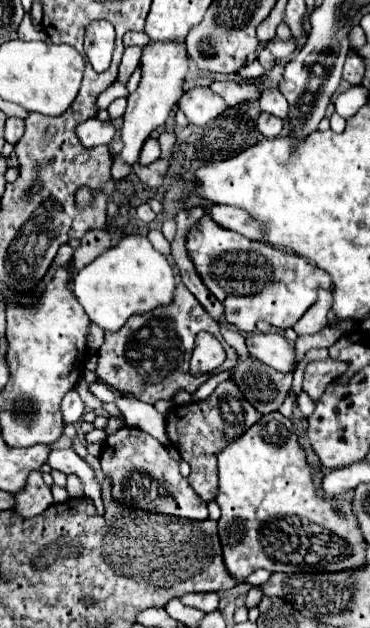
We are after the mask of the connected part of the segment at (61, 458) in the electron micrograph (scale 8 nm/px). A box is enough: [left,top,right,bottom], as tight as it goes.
[49,450,104,516]

